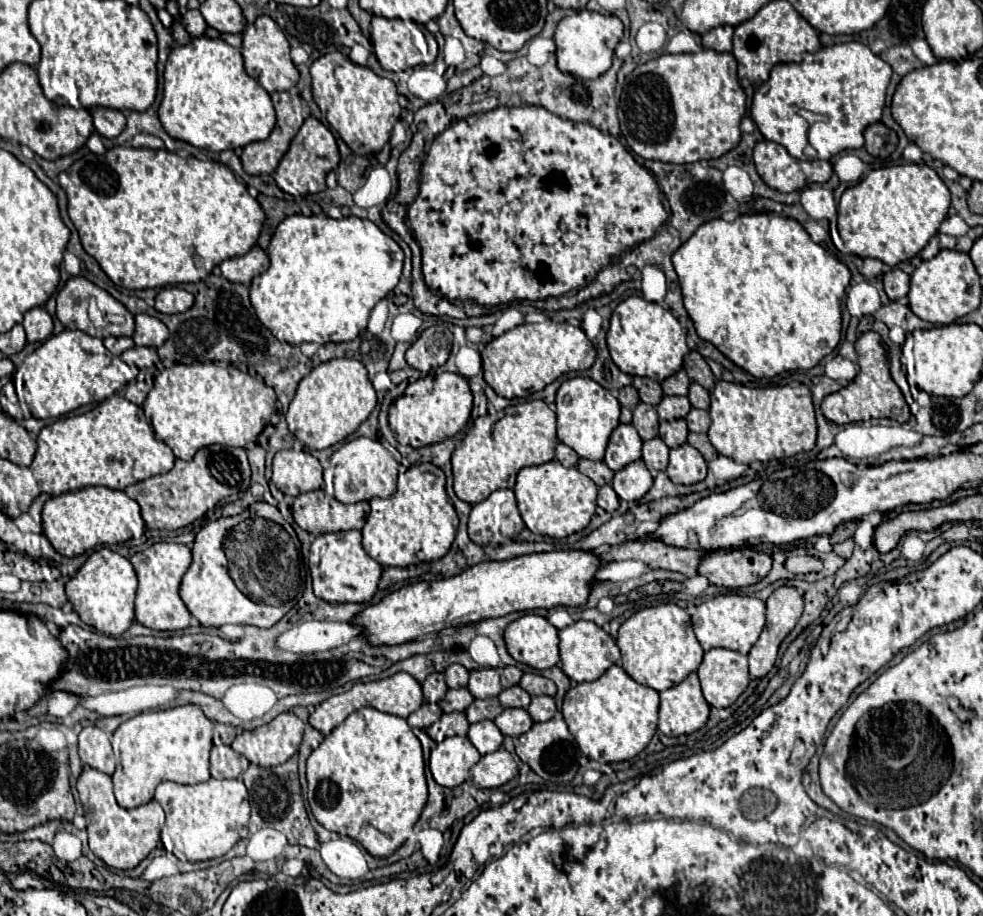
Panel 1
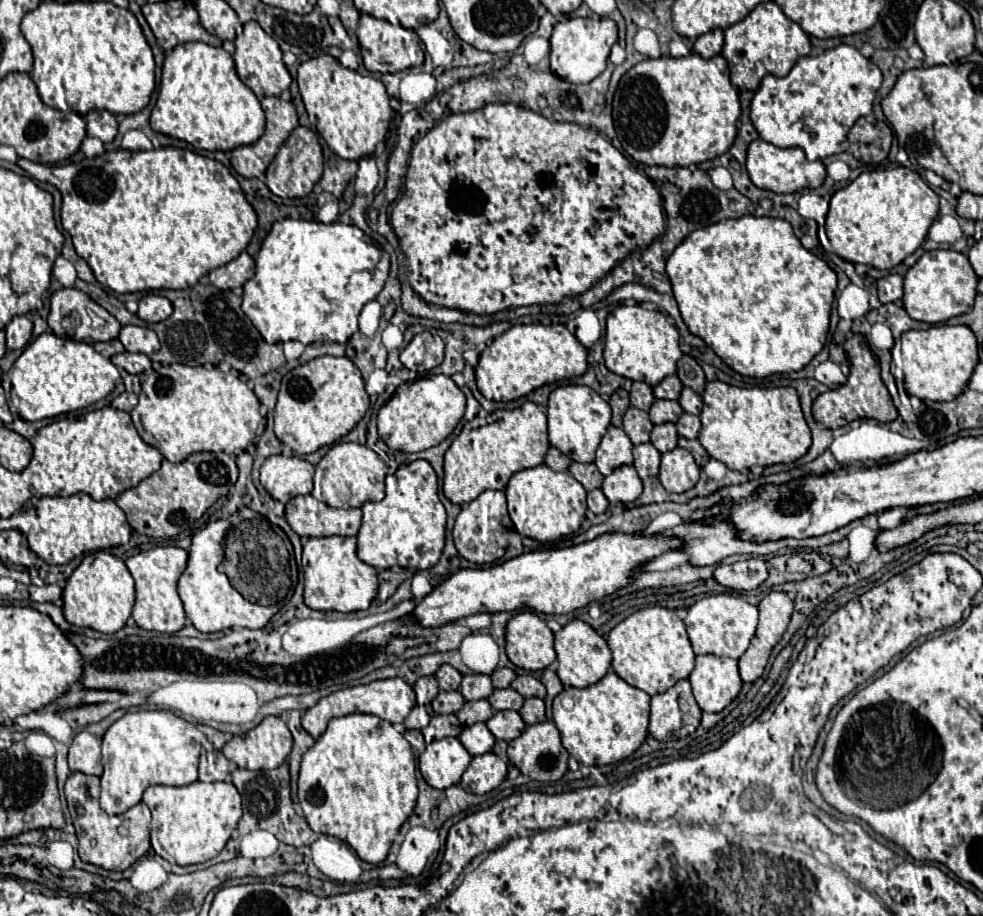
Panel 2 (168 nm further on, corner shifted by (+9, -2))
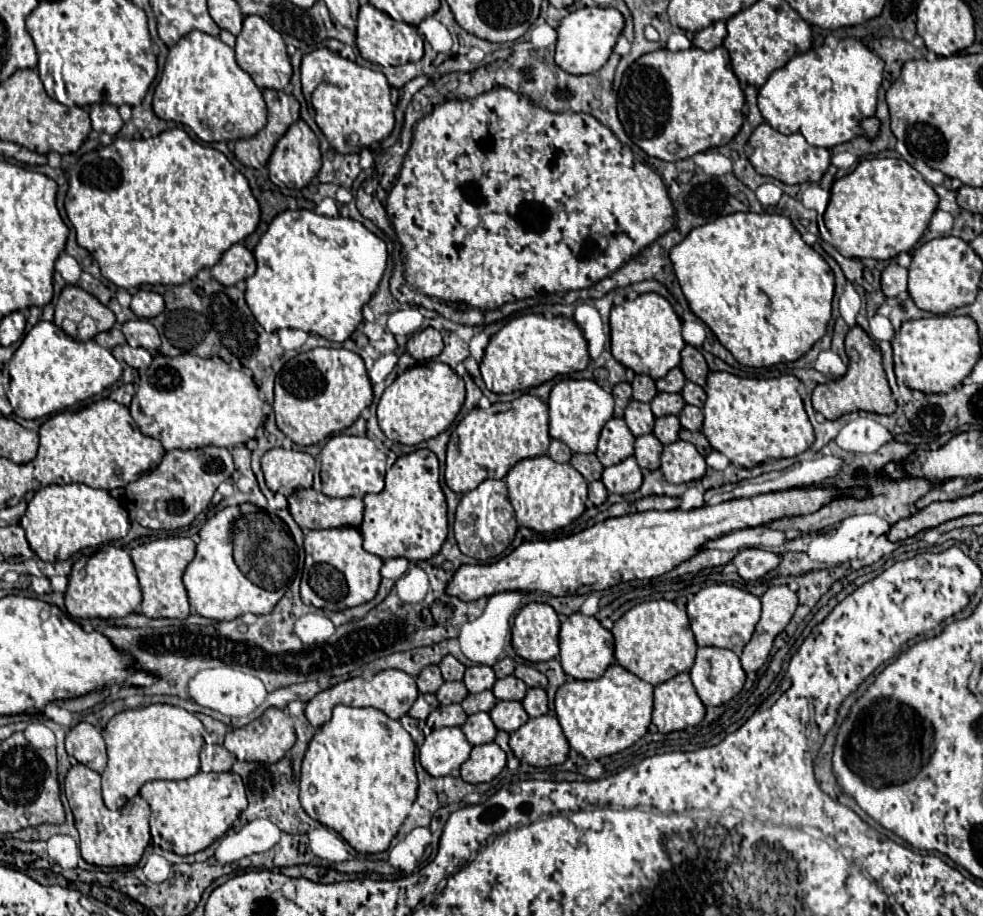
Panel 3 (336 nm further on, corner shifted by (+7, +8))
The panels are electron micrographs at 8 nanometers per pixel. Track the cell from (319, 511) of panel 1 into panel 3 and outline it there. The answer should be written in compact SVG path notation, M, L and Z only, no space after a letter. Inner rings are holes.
M301 489L289 495L289 511L301 529L359 527L363 519L363 501L357 497L331 499L315 489Z

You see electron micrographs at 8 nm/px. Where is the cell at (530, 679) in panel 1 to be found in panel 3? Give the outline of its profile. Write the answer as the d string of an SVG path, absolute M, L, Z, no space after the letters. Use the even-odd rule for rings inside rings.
M525 663L517 665L513 675L515 675L515 677L519 677L527 687L541 687L541 689L545 689L545 687L547 687L547 677L545 677L543 673L539 673L537 669L533 669L533 667L529 667L529 665L525 665Z

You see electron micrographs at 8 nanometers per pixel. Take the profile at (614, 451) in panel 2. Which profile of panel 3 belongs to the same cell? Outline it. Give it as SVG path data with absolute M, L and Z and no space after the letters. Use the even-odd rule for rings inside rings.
M613 417L601 431L595 455L599 457L603 467L611 467L633 455L633 443L635 437L629 427L625 427L625 421Z

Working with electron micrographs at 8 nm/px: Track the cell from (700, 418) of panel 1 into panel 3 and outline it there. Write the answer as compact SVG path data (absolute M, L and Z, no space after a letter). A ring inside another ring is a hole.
M685 405L683 411L679 413L679 421L681 421L681 425L683 425L685 429L689 429L689 431L699 431L701 425L703 425L703 413L701 413L701 409L695 407L695 405Z

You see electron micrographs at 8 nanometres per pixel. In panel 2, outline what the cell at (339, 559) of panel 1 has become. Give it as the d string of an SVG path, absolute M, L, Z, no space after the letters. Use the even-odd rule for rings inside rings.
M315 537L303 545L302 569L305 573L305 603L317 611L359 611L367 609L377 595L377 569L363 563L357 553L355 537Z

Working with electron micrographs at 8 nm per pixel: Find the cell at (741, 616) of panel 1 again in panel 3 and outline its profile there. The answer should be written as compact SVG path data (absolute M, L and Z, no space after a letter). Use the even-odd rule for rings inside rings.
M709 584L702 588L695 597L687 603L687 615L691 621L691 629L695 633L697 645L713 645L725 647L733 653L741 655L743 647L749 643L755 625L761 615L761 601L759 597L743 591L732 584Z

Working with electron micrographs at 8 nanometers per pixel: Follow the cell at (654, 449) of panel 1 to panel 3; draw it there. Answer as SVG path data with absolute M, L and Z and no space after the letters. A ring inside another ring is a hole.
M653 433L641 435L635 441L635 459L641 469L651 469L651 471L659 469L661 451L663 451L663 445L659 443L659 439Z

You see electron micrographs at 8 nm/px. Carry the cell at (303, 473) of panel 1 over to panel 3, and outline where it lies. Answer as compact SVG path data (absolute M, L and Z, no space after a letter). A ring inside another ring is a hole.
M271 449L263 455L261 467L265 473L265 483L273 493L283 493L289 497L295 489L307 489L313 485L315 459L309 453Z

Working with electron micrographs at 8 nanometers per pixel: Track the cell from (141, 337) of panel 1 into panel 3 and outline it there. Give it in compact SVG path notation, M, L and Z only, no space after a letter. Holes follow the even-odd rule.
M147 319L127 321L127 323L123 323L121 331L131 347L143 347L147 351L155 351L161 345L157 329Z

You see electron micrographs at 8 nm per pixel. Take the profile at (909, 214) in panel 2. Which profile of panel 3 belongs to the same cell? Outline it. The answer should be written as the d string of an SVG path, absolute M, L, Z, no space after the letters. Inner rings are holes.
M865 159L855 171L837 179L831 187L831 197L825 211L825 227L828 231L819 231L820 238L831 244L843 257L855 259L891 259L903 251L913 251L929 221L937 209L937 193L929 187L923 177L903 159Z

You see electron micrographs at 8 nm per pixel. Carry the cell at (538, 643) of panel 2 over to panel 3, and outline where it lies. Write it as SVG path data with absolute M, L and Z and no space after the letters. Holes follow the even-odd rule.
M529 603L513 619L513 647L525 661L549 661L559 655L559 617L547 603Z

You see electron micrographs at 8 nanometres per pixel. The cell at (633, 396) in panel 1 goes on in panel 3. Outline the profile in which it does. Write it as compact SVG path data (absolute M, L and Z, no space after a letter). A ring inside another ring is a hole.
M629 383L615 385L613 397L615 397L615 417L623 417L623 411L627 407L627 403L631 401L631 385Z

